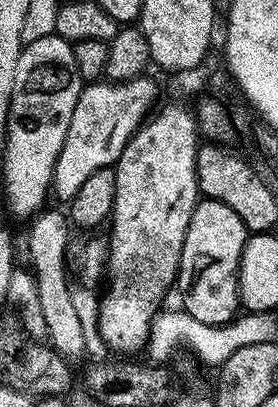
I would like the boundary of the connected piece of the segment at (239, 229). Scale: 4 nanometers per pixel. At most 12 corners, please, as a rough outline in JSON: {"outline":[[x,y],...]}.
{"outline":[[199,200],[176,278],[192,319],[239,316],[246,224]]}

